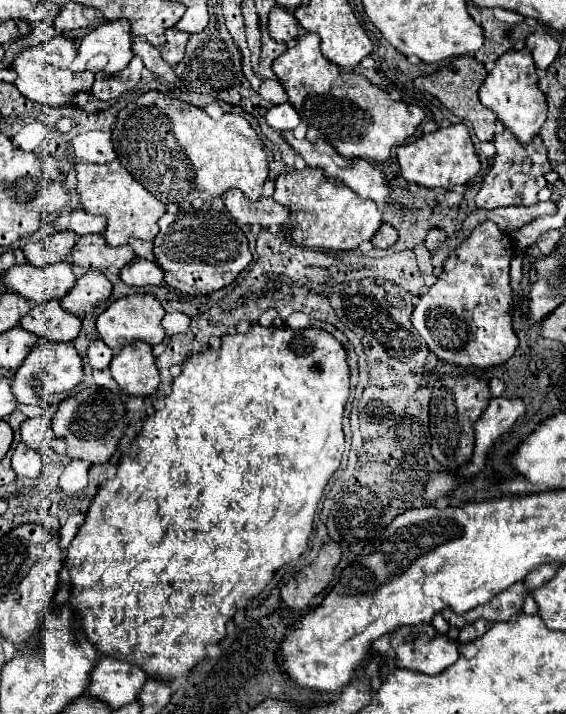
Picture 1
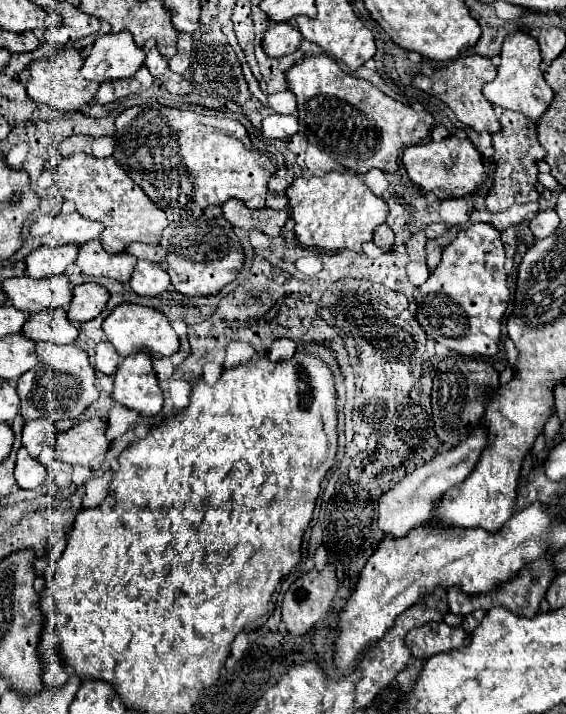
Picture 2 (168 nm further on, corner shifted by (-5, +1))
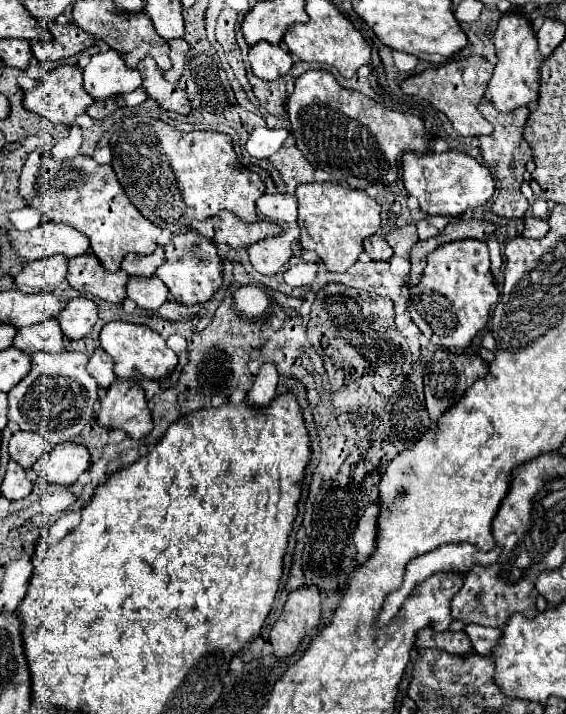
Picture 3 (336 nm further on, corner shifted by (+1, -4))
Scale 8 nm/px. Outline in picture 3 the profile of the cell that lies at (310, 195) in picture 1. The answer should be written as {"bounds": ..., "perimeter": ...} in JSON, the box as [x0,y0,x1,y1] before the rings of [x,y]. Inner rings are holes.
{"bounds":[296,181,392,271],"perimeter":[[[326,181],[298,185],[296,197],[300,245],[302,249],[318,253],[318,257],[326,263],[330,271],[346,271],[350,265],[356,263],[362,251],[366,251],[372,261],[388,261],[392,257],[392,247],[380,235],[374,235],[380,229],[380,205],[374,199],[370,199],[366,191]]]}

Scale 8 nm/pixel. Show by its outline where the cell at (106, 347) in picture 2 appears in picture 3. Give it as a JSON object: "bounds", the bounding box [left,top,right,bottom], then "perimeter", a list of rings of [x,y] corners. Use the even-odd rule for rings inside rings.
{"bounds":[88,347,116,387],"perimeter":[[[98,347],[98,349],[94,349],[94,353],[88,361],[88,373],[96,379],[96,383],[100,387],[108,387],[116,379],[114,371],[112,371],[112,365],[114,365],[112,357],[104,349]]]}

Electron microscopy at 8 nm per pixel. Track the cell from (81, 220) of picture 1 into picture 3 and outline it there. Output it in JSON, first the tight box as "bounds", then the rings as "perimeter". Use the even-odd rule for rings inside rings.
{"bounds":[8,223,90,261],"perimeter":[[[40,223],[32,231],[8,231],[10,243],[24,261],[36,261],[64,253],[66,257],[82,255],[90,249],[84,233],[68,223]]]}

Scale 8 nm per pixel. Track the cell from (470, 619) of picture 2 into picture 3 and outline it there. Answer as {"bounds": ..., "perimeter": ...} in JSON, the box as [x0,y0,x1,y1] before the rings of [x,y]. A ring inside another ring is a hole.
{"bounds":[464,625,500,655],"perimeter":[[[466,625],[464,633],[470,637],[472,647],[478,655],[490,655],[492,647],[498,643],[500,639],[500,629],[492,629],[492,627],[480,627],[480,625]]]}

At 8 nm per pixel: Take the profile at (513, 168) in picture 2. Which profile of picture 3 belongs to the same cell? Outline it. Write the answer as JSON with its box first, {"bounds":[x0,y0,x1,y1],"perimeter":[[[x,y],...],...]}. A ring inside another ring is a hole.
{"bounds":[480,99,532,217],"perimeter":[[[484,99],[480,105],[480,113],[494,127],[492,135],[480,137],[480,151],[482,151],[484,163],[488,165],[488,169],[492,171],[492,175],[498,183],[498,195],[492,203],[492,213],[500,215],[500,217],[524,217],[524,213],[528,211],[528,201],[520,193],[520,185],[524,181],[522,175],[526,171],[526,163],[532,161],[532,153],[530,153],[530,147],[528,147],[526,139],[522,137],[522,133],[524,133],[524,125],[526,125],[530,111],[528,111],[528,107],[520,107],[510,113],[500,113],[492,107],[492,103],[488,99]]]}

